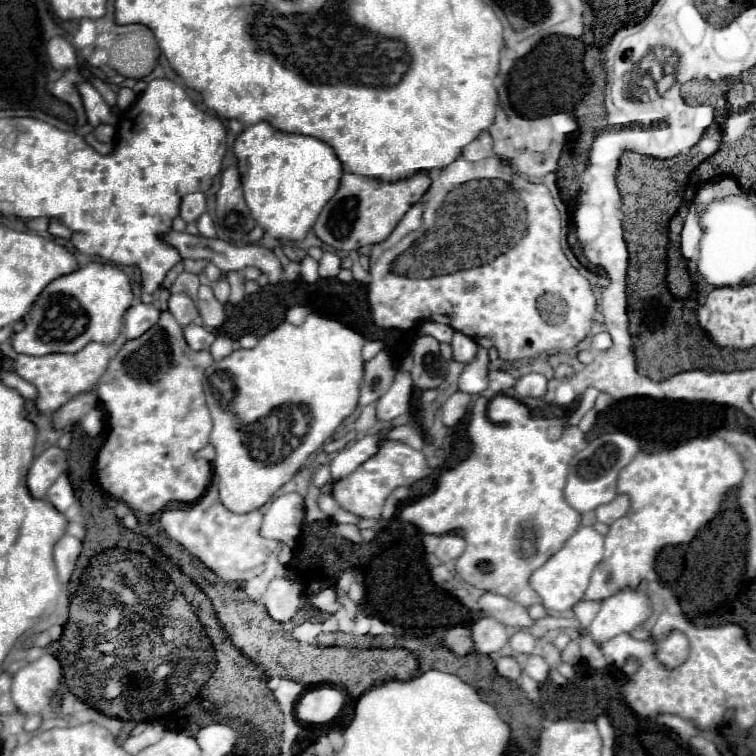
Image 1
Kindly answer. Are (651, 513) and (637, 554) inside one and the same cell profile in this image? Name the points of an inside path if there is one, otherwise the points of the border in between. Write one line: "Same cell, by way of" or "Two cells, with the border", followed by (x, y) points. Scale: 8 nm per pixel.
Same cell, by way of (640, 556)

